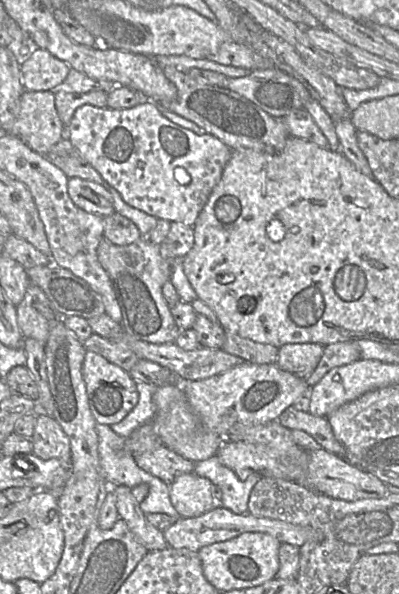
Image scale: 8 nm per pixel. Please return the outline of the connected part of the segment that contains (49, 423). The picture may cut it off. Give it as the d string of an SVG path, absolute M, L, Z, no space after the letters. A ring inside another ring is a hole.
M51 415L36 417L32 435L32 454L43 460L71 461L70 440L60 424Z

